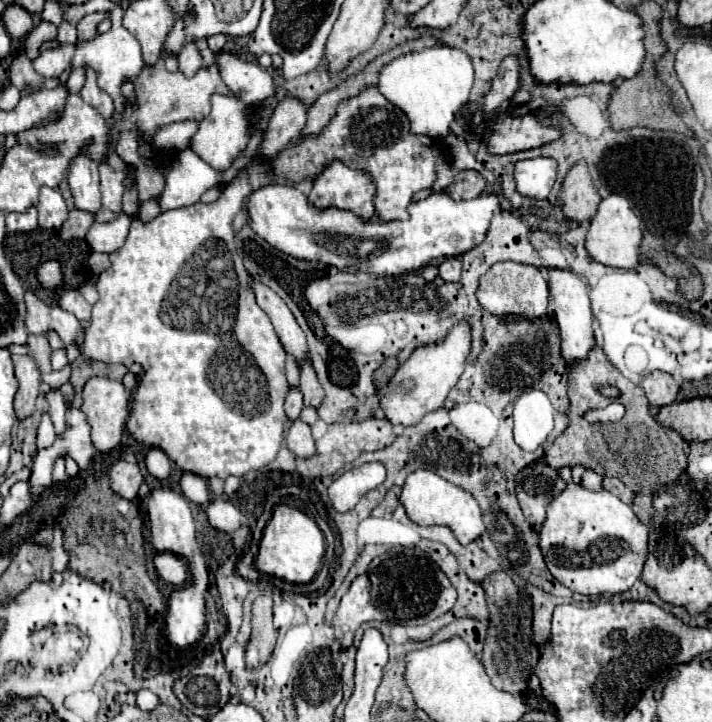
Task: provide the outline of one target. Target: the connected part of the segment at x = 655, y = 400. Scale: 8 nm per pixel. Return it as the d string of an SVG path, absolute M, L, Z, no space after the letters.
M661 371L649 373L647 377L643 377L643 381L639 385L645 391L649 405L653 405L653 407L663 407L663 405L673 403L677 389L679 389L675 385L675 379L667 373L661 373Z

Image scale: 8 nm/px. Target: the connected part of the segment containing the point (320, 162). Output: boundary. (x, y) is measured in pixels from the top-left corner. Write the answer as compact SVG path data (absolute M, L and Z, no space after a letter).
M369 87L361 95L343 101L335 119L319 135L301 137L289 143L271 163L271 169L277 177L287 179L289 183L301 183L307 179L313 181L333 159L339 159L353 169L363 169L365 163L365 171L377 183L375 211L381 219L393 221L405 219L405 207L417 191L433 187L439 157L441 147L435 139L429 135L413 135L405 113L389 103L377 87Z

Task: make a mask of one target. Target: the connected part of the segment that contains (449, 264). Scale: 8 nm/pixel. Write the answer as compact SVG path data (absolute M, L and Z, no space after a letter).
M449 257L439 265L439 275L445 281L459 281L461 279L461 259L459 257Z

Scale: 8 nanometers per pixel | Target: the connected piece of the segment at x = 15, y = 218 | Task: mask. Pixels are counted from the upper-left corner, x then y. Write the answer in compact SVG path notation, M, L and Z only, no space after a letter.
M29 207L25 213L7 213L7 231L29 233L37 227L37 207Z

